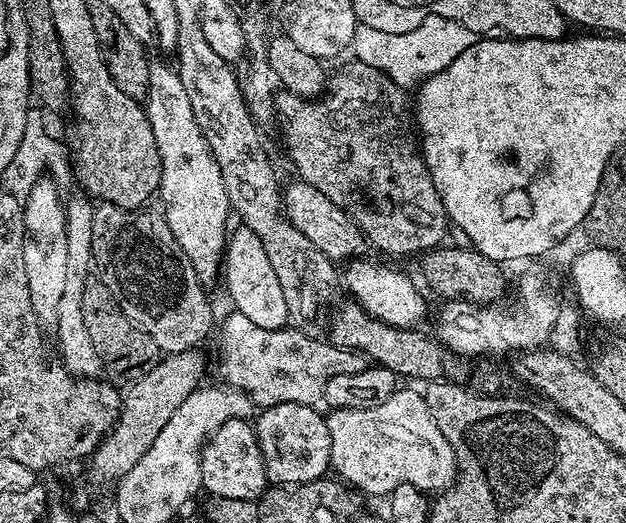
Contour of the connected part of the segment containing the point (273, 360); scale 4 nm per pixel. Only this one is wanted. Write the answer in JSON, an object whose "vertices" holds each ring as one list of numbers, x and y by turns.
{"vertices":[[233,315,226,321,222,329,222,341,226,350,222,353,222,373,227,386,240,389,253,399,255,406,265,407,280,403,304,403,317,406,323,400,325,385,333,376,350,376,364,372,368,368,368,358,357,349,341,349,339,345,331,345,329,340,317,341,309,337,309,332,298,327,262,330,256,327,247,317]]}

